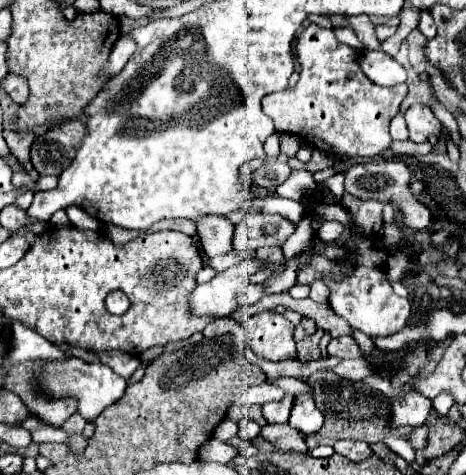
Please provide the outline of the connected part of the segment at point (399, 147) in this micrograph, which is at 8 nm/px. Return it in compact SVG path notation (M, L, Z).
M406 140L406 142L392 142L392 146L394 146L394 152L396 152L398 156L428 154L430 148L432 148L428 142L424 142L424 144L414 144L414 142L410 142L410 140Z

